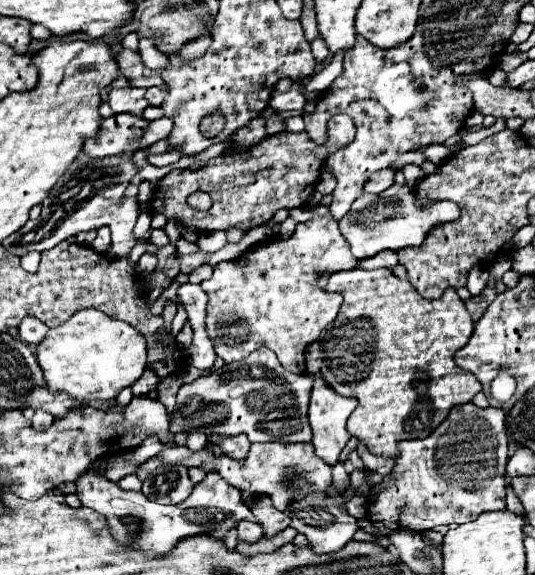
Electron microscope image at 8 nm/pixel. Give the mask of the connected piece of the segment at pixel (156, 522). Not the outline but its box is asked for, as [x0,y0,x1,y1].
[76,471,252,555]

